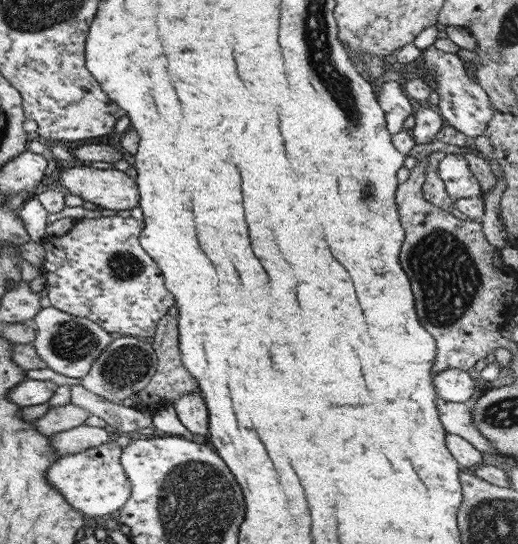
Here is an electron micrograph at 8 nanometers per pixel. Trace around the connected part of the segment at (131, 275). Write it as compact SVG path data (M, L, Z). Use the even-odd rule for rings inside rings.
M111 215L111 217L97 217L96 219L78 219L75 220L71 229L63 235L63 237L49 237L45 239L41 245L45 249L44 261L41 265L42 274L46 282L46 297L49 300L50 306L57 308L59 311L64 311L69 315L75 317L83 317L91 320L93 323L103 328L103 331L107 333L120 333L122 336L133 336L133 337L152 337L154 334L157 322L167 313L167 309L174 305L173 296L165 290L163 279L161 278L160 270L158 269L155 262L144 253L144 250L139 244L139 233L145 225L142 221L135 221L133 217L118 217L117 215Z

